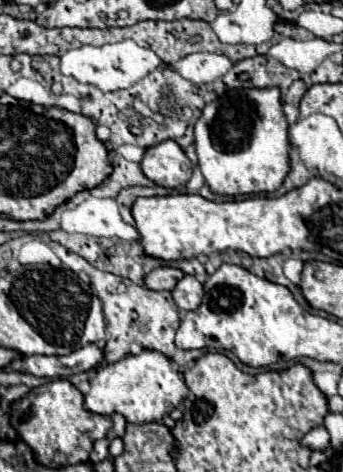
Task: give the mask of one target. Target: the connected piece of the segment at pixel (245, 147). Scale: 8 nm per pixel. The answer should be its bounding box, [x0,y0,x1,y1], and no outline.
[195,88,289,196]

